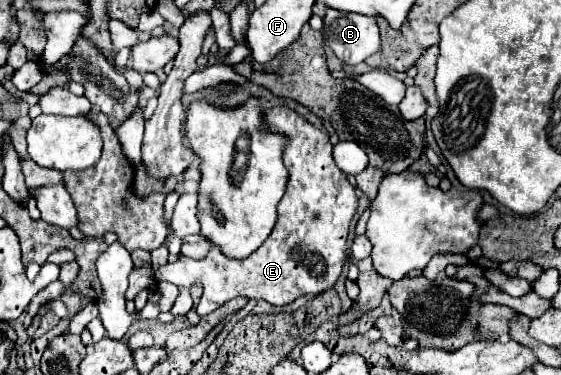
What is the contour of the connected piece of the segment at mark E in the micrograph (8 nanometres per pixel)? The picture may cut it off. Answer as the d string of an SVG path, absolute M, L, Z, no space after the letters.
M288 106L268 110L266 124L270 124L270 130L288 134L292 140L284 150L284 164L290 172L286 194L278 206L278 222L266 242L242 260L228 258L220 246L214 246L204 260L192 260L180 254L176 262L168 262L156 270L156 280L168 280L186 288L194 282L204 286L204 294L196 308L200 316L214 312L236 296L284 306L302 294L320 294L334 286L346 262L346 236L358 198L346 174L334 164L330 136Z

